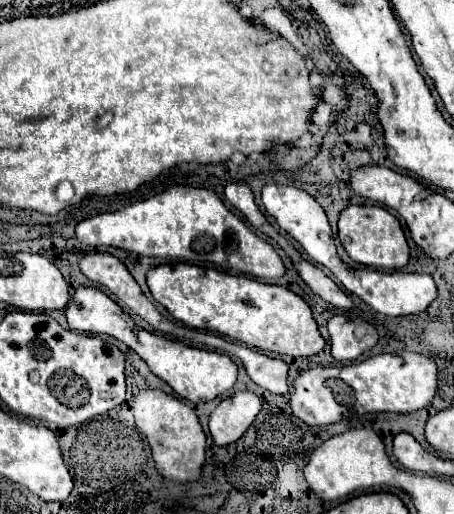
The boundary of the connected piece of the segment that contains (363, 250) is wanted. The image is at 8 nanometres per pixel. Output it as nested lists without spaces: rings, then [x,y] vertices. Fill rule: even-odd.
[[[350,205],[350,207],[346,207],[340,213],[338,237],[340,237],[340,243],[346,249],[346,253],[356,263],[362,263],[362,265],[368,263],[370,267],[376,267],[376,269],[402,269],[408,263],[408,257],[410,257],[410,247],[406,243],[406,237],[404,237],[400,221],[390,211],[386,211],[382,207],[376,207],[376,205]]]

